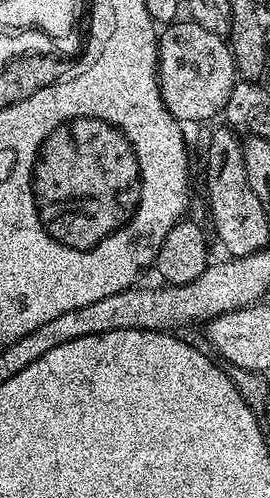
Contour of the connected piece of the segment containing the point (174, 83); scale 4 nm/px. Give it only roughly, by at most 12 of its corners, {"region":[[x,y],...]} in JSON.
{"region":[[188,18],[157,38],[178,122],[220,117],[238,83],[226,37]]}

